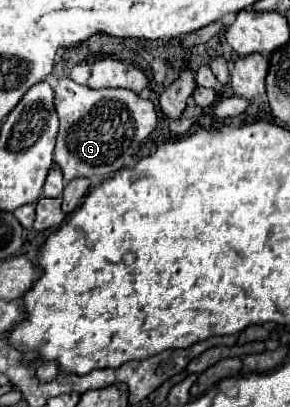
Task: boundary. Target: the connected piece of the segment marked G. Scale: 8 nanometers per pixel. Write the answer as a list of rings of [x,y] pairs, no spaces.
[[[61,77],[53,87],[53,91],[55,91],[53,103],[59,117],[59,133],[53,151],[53,163],[61,167],[65,183],[77,177],[93,177],[93,175],[107,177],[119,171],[125,159],[139,149],[139,145],[149,137],[149,133],[157,125],[155,105],[149,99],[141,99],[137,93],[129,89],[89,89],[87,85],[77,85],[69,77]]]

